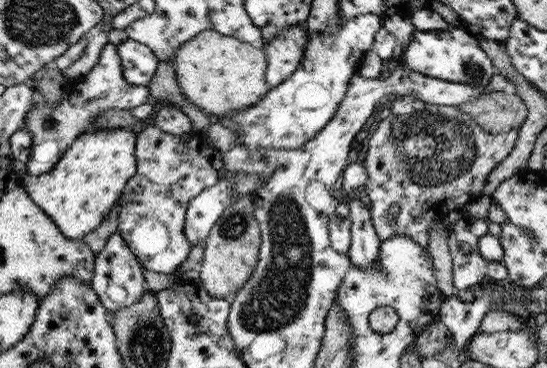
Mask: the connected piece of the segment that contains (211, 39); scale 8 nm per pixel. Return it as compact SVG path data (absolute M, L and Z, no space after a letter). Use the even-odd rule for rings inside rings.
M213 29L194 36L175 52L175 73L183 97L206 113L209 119L225 122L232 112L256 105L272 89L266 81L267 59L264 49Z

